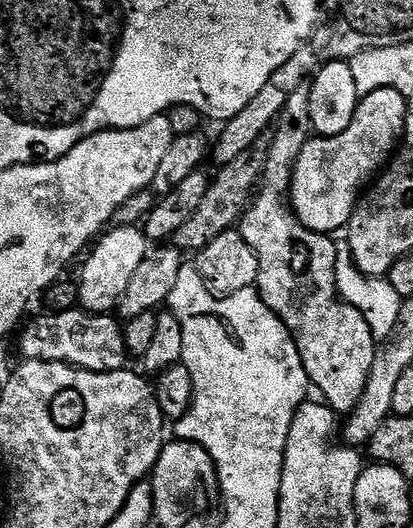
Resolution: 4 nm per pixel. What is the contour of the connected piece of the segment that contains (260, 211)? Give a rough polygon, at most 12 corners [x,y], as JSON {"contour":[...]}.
{"contour":[[310,85],[285,100],[266,185],[237,229],[258,292],[310,385],[345,416],[377,340],[341,294],[336,239],[275,187],[313,136]]}

